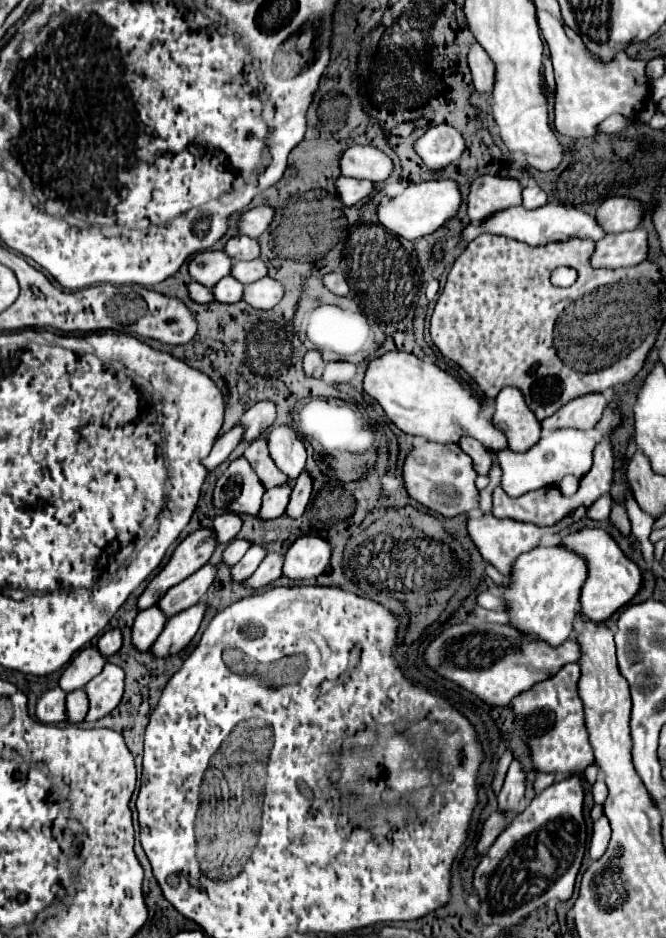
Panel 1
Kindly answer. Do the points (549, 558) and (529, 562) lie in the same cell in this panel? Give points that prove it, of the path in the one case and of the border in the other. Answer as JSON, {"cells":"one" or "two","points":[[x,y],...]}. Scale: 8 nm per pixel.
{"cells":"one","points":[[541,564]]}

